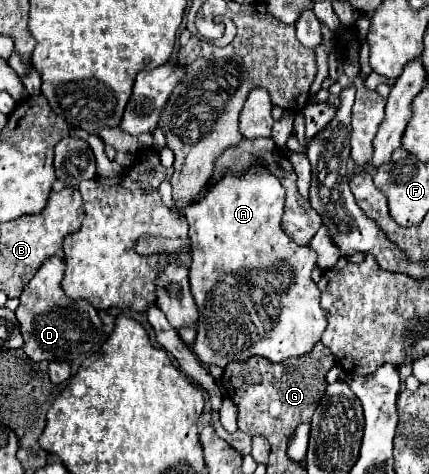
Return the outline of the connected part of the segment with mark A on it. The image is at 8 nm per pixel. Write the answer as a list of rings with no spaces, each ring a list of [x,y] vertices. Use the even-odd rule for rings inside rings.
[[[256,163],[252,167],[248,167],[242,173],[234,173],[234,171],[226,171],[222,175],[222,179],[218,179],[214,185],[210,185],[206,197],[202,197],[200,201],[196,201],[194,205],[190,205],[186,209],[186,221],[190,225],[190,241],[192,241],[192,267],[190,267],[190,287],[192,287],[192,295],[196,299],[198,305],[198,337],[194,343],[194,353],[198,355],[198,359],[206,365],[218,365],[218,367],[226,367],[232,361],[242,361],[248,359],[252,355],[260,355],[266,357],[274,363],[280,363],[288,357],[300,357],[306,355],[314,349],[314,345],[320,341],[322,333],[326,331],[328,325],[328,311],[322,309],[320,305],[320,289],[318,285],[312,281],[312,271],[316,267],[316,253],[310,245],[298,245],[294,243],[282,229],[282,217],[284,217],[284,201],[286,201],[286,191],[282,187],[282,183],[270,173],[268,167],[264,167],[262,163]]]

